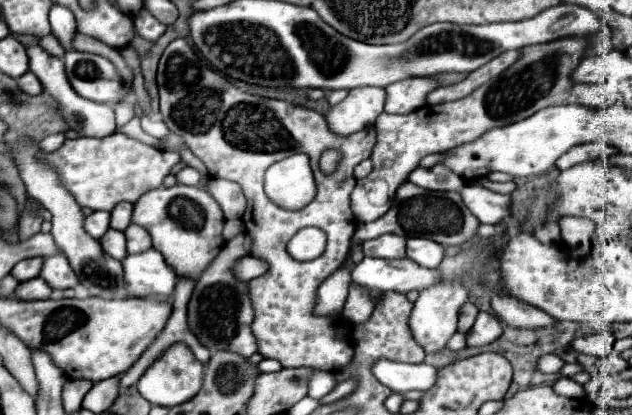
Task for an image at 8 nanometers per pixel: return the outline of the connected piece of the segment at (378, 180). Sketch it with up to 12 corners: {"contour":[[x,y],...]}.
{"contour":[[582,36],[520,50],[466,98],[376,118],[362,222],[388,212],[418,162],[546,106],[606,108],[570,74]]}

